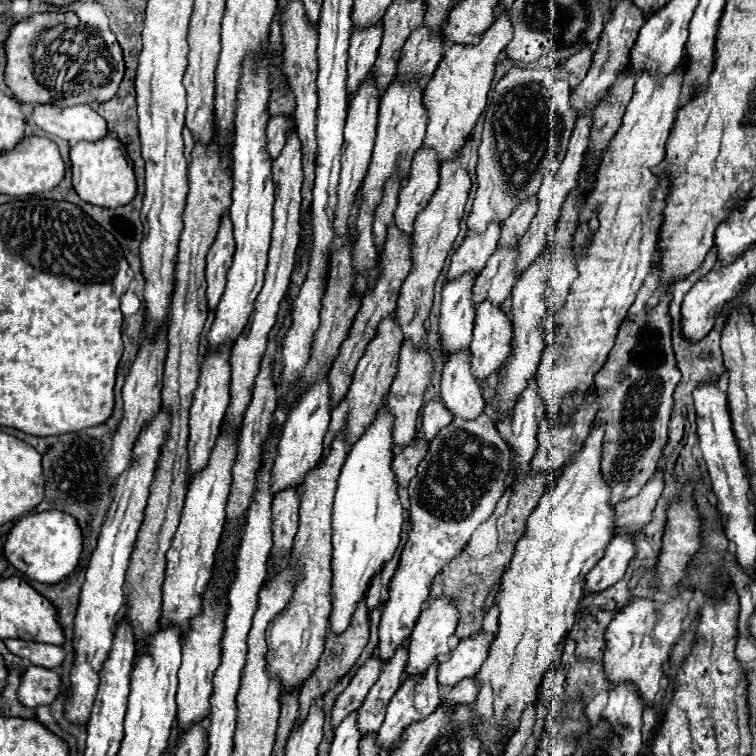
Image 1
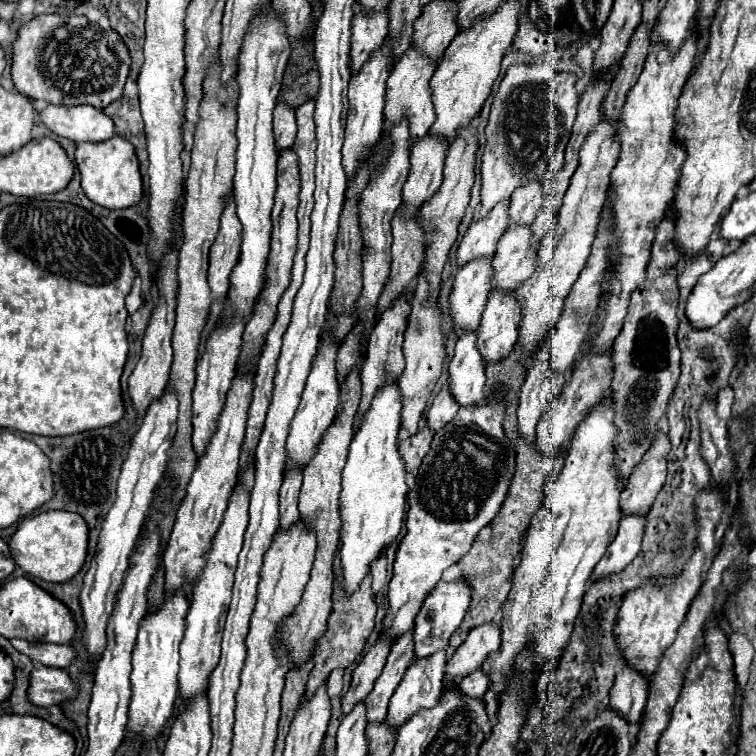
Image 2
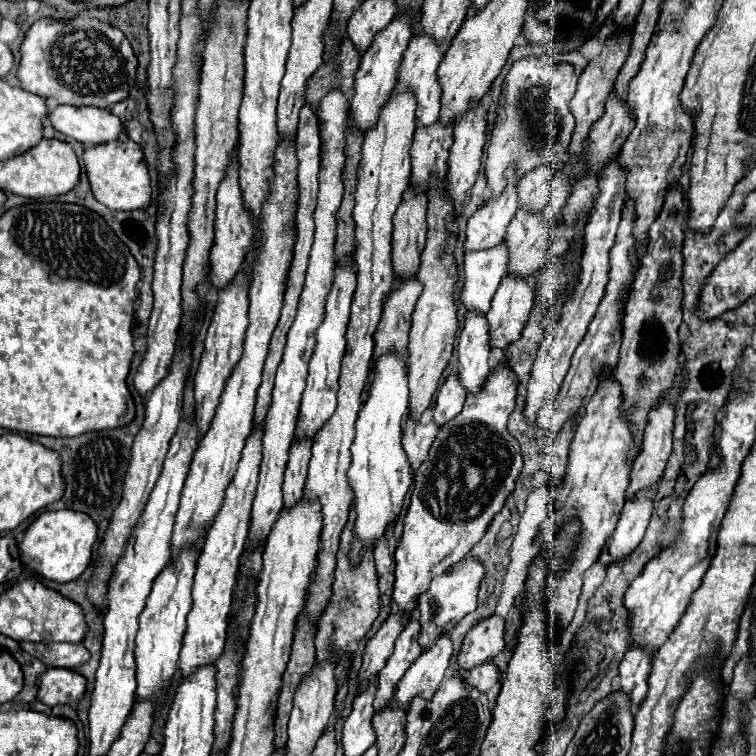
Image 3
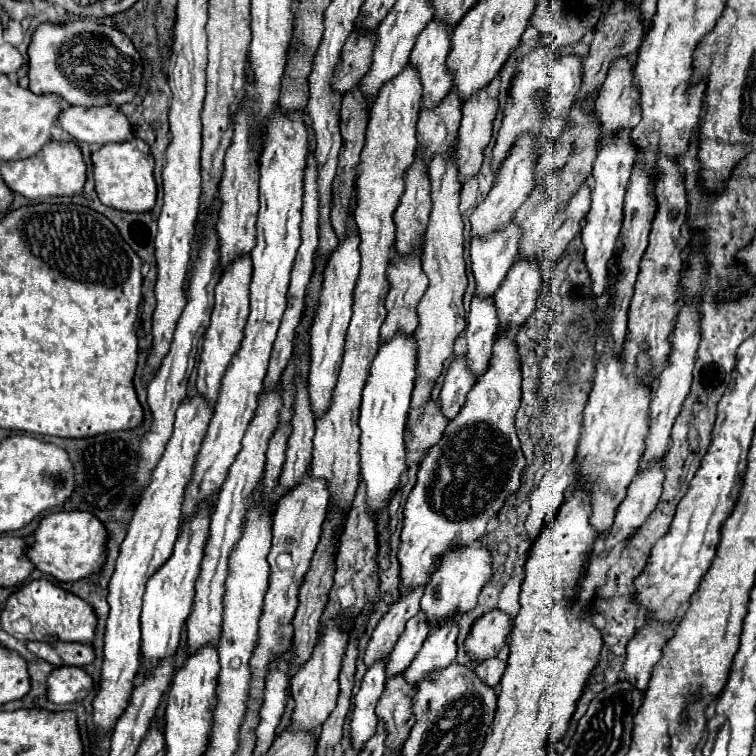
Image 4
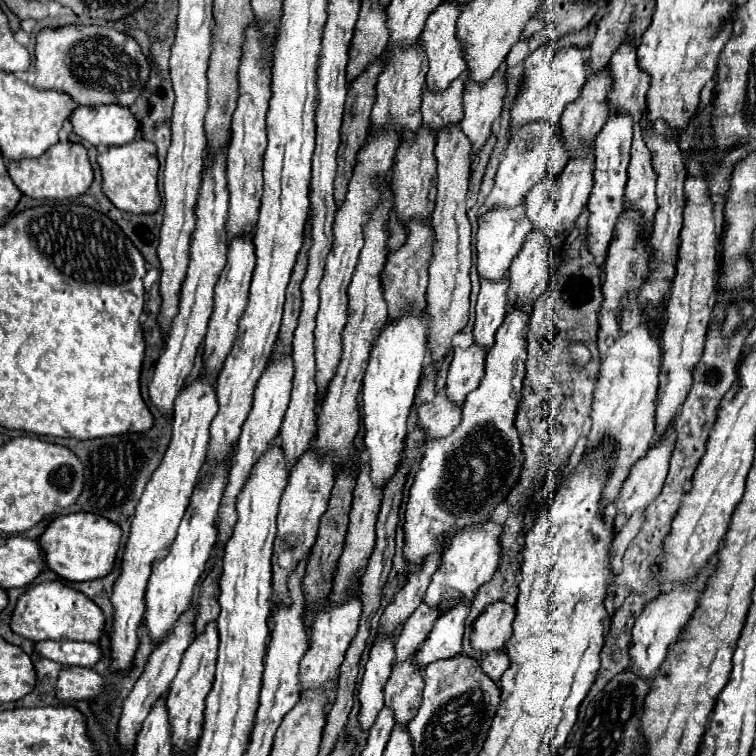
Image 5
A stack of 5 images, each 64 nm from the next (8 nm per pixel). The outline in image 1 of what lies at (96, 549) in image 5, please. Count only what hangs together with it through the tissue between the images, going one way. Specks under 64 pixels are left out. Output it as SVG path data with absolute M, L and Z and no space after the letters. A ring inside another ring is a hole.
M46 510L20 518L6 536L4 554L8 562L32 580L56 584L70 576L82 556L82 530L74 516L60 510Z

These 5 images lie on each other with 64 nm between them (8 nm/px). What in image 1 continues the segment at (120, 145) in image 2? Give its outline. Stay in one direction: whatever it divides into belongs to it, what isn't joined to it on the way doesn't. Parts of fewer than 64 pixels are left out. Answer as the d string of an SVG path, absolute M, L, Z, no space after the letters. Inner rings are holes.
M108 134L104 140L98 142L78 142L70 148L70 160L72 160L72 184L74 190L82 200L94 206L104 208L120 208L138 192L136 186L136 174L134 164L128 158L126 146L112 134Z

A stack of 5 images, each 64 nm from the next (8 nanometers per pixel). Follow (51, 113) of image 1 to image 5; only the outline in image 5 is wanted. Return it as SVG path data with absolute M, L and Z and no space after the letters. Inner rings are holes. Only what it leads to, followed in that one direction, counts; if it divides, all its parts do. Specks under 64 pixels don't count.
M120 104L102 106L78 106L70 122L74 132L94 146L124 146L134 142L140 130L140 122L132 116L130 108Z

